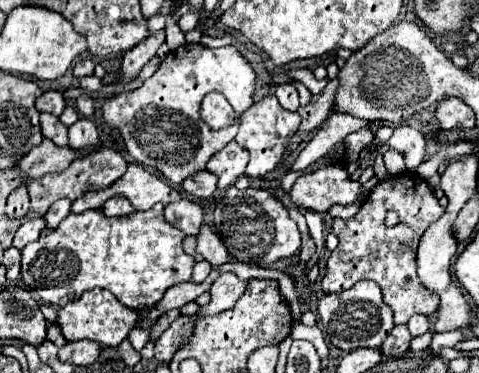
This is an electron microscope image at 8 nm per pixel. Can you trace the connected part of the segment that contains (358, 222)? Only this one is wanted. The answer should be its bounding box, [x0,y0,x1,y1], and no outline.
[322,174,444,324]

